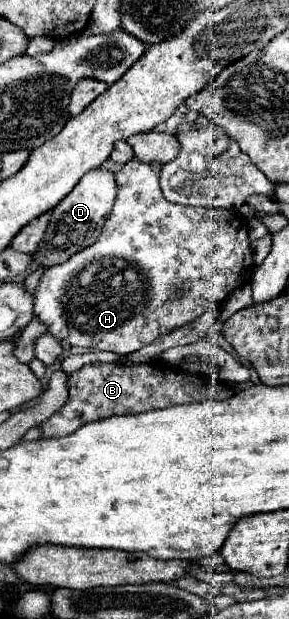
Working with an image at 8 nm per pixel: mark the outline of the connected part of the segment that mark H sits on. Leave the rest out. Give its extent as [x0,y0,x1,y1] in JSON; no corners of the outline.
[35,158,255,356]

